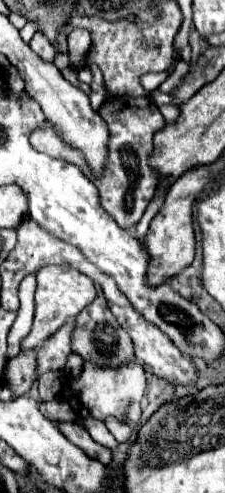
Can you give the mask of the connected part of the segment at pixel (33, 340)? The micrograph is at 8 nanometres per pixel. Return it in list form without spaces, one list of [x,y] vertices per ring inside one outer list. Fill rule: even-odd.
[[[47,265],[37,271],[37,291],[35,291],[35,321],[31,333],[23,339],[21,349],[39,347],[47,337],[51,337],[67,319],[77,317],[83,307],[87,307],[97,295],[95,283],[81,271],[67,265]]]

